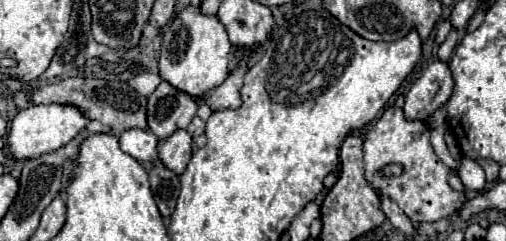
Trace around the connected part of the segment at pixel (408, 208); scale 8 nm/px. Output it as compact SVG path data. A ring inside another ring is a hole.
M391 106L365 138L365 178L377 194L389 196L415 224L433 223L455 213L465 202L465 194L449 186L449 168L437 158L429 142L429 126L423 120L409 120L405 112ZM389 162L403 164L405 172L397 178L381 176L381 168Z

